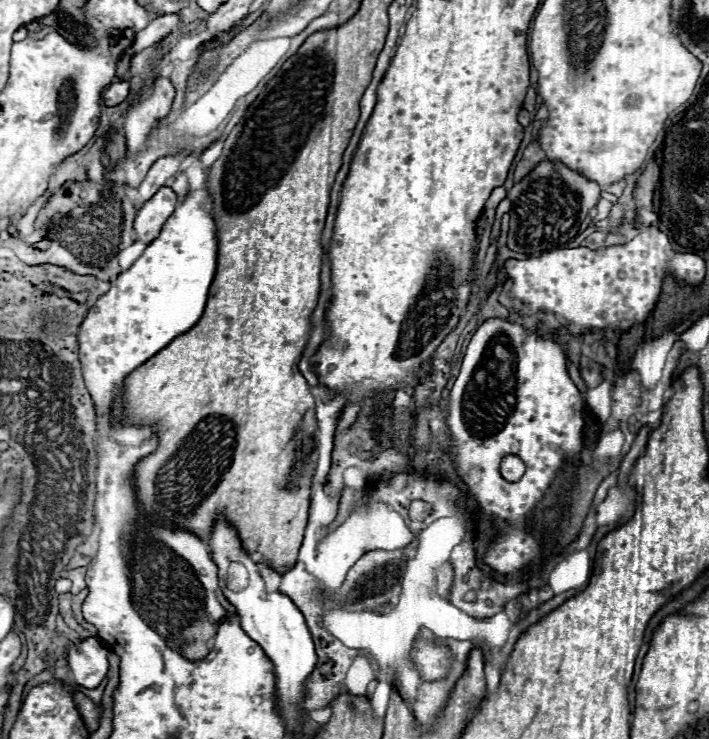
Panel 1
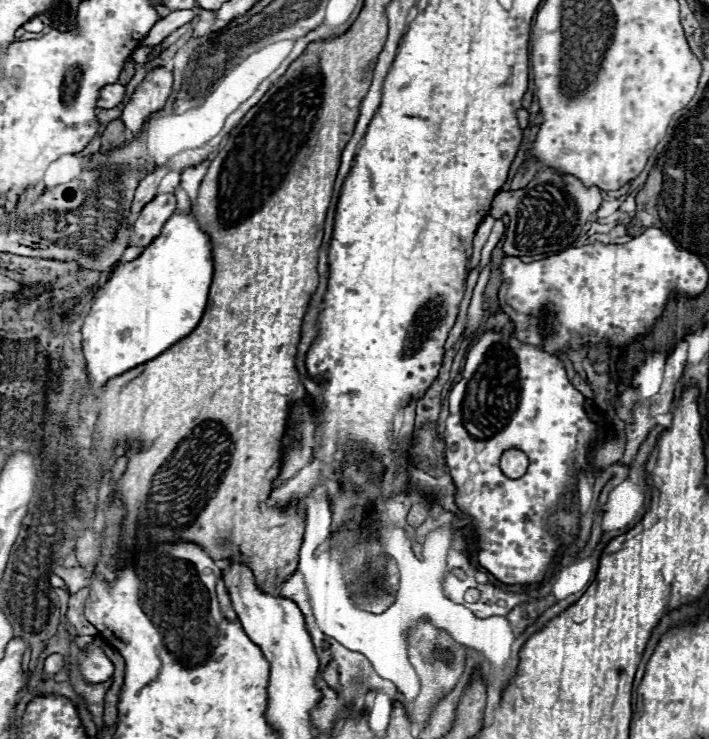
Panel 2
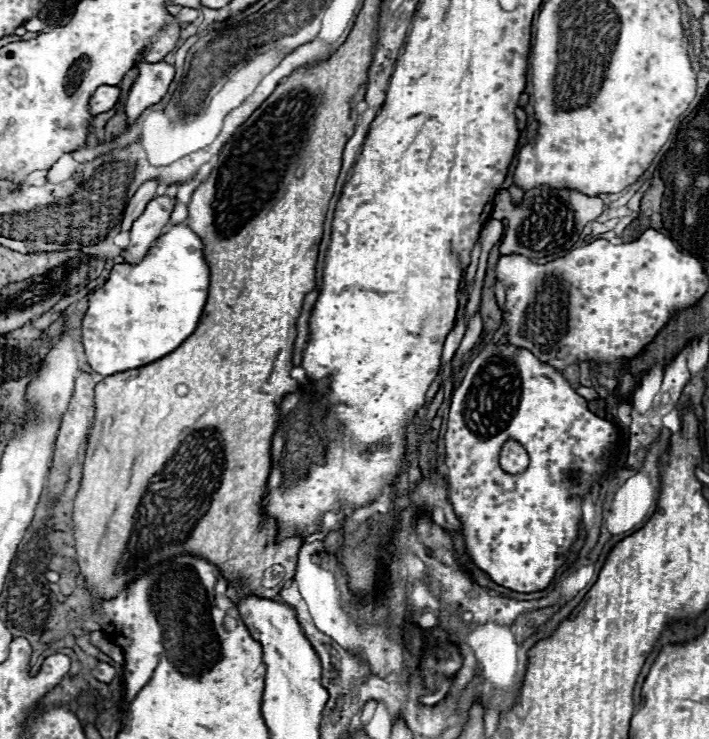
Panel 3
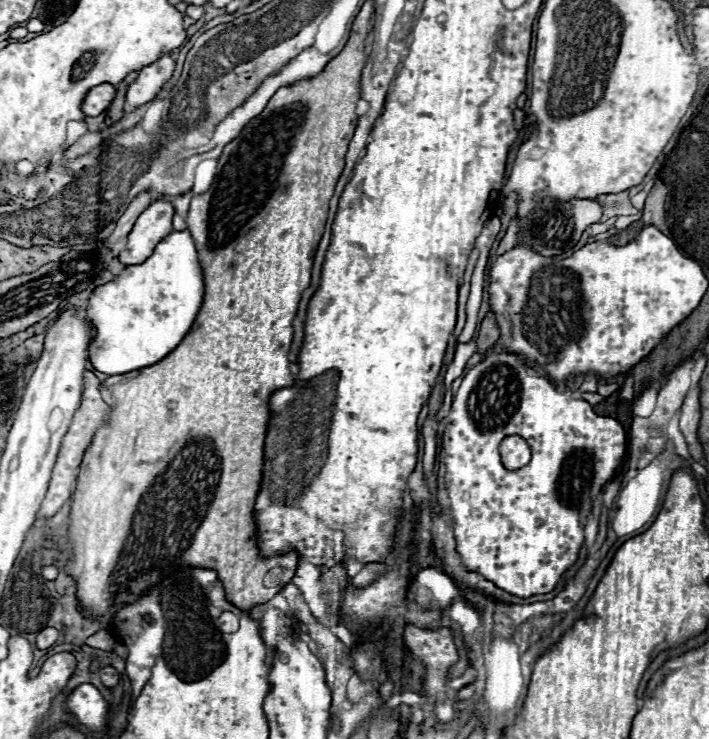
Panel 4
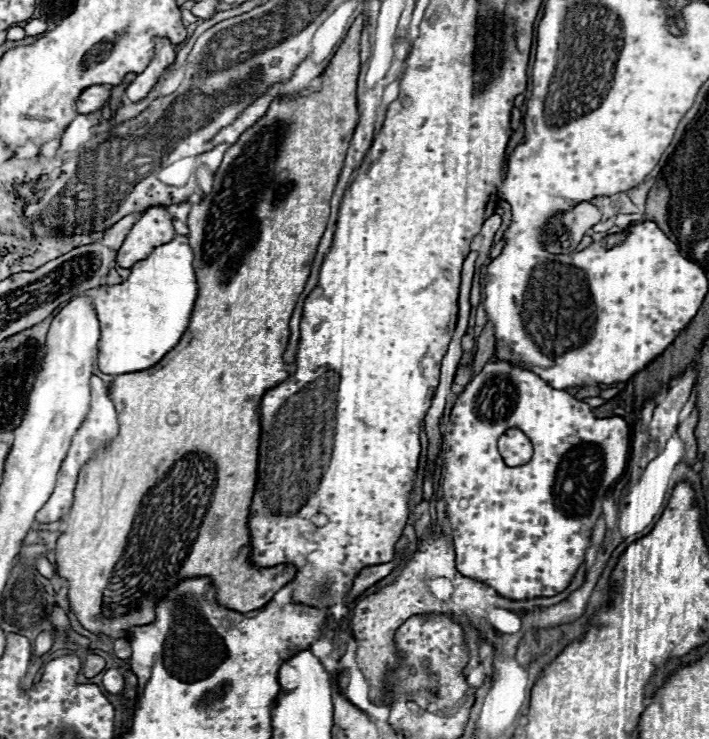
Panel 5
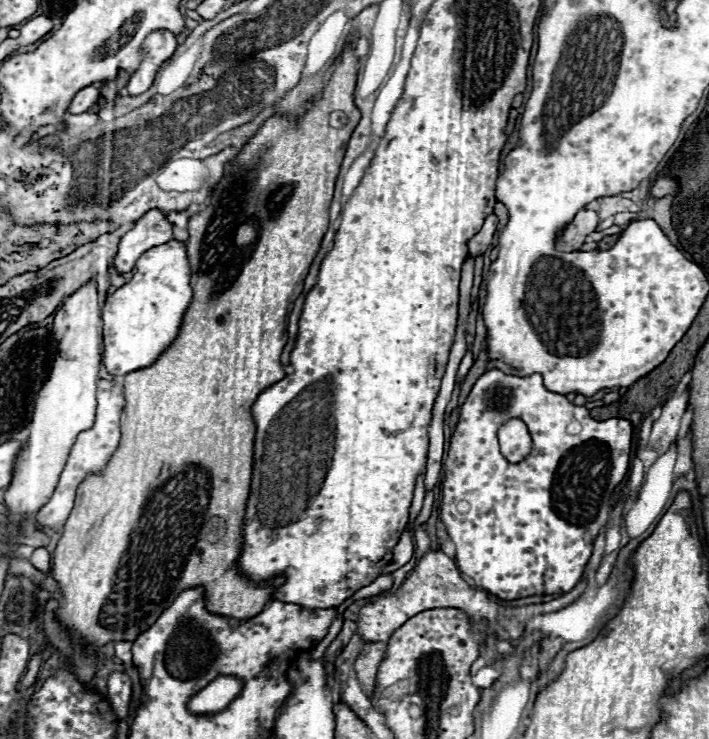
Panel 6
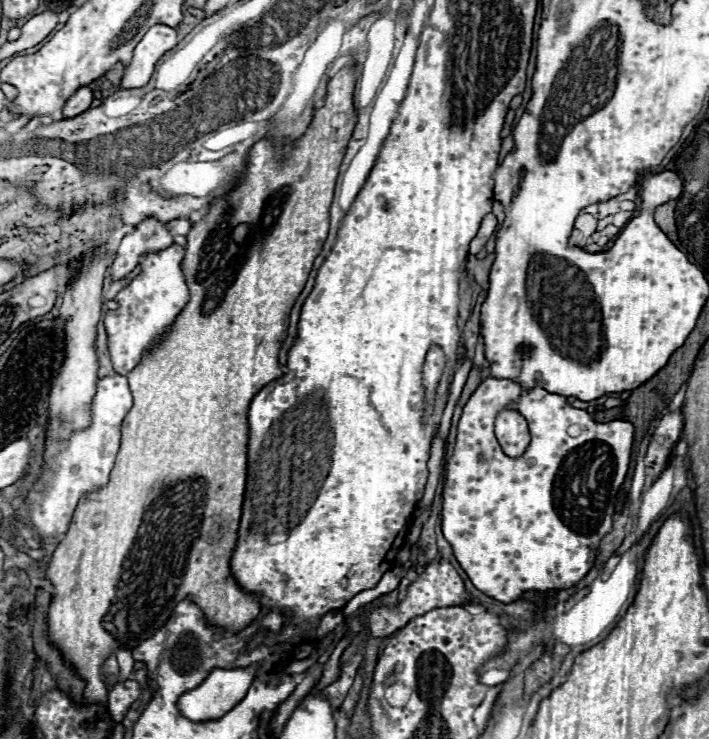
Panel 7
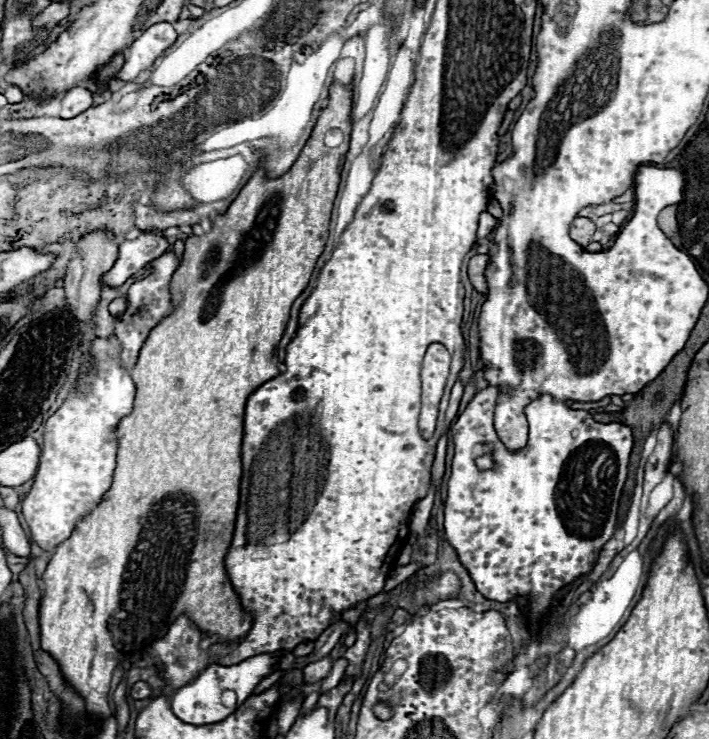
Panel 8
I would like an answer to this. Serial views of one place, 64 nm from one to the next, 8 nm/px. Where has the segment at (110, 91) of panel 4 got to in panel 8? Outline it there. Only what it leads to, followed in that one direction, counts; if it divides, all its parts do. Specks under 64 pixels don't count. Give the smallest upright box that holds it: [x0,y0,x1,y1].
[62,88,92,118]

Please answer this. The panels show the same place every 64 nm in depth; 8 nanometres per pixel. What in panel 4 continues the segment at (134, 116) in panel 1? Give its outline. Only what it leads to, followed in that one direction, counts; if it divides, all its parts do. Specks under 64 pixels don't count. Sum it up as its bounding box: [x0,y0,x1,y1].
[126,54,174,110]

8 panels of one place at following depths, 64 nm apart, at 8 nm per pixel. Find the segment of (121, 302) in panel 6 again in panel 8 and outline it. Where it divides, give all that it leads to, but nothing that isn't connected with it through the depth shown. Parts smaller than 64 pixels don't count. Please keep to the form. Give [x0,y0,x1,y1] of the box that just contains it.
[114,250,178,368]

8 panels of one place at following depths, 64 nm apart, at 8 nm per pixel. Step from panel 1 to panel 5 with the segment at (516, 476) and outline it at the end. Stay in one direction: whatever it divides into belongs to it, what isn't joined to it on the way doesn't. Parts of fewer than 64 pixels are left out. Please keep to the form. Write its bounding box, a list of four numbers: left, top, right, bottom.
[498,428,532,466]

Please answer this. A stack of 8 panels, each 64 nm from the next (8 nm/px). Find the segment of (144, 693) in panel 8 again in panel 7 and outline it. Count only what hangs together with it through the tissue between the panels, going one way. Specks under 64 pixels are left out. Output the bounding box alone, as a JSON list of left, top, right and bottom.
[108,680,140,722]

